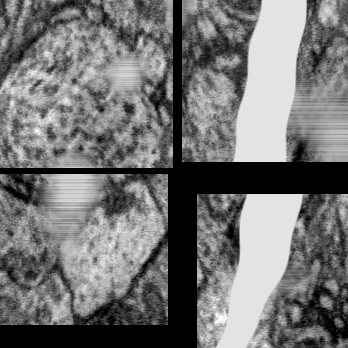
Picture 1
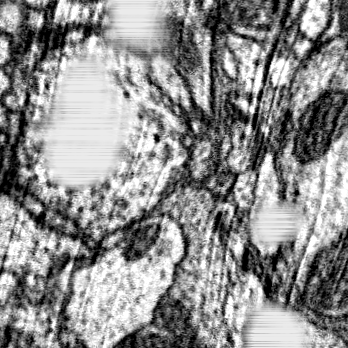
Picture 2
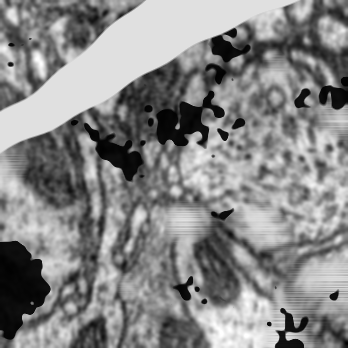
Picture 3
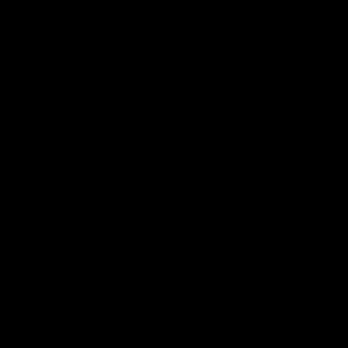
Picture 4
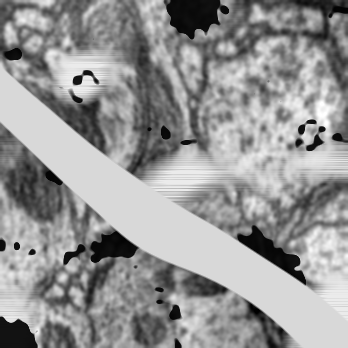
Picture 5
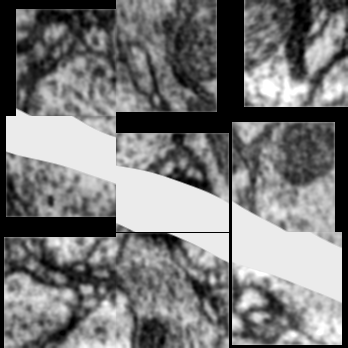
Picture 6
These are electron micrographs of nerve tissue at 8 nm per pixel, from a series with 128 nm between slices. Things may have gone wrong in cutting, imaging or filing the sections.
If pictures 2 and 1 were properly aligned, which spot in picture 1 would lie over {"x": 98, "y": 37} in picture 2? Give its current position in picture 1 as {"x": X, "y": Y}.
{"x": 86, "y": 22}

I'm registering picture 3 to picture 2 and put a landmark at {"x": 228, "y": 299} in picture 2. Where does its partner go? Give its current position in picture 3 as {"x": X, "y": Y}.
{"x": 122, "y": 312}

